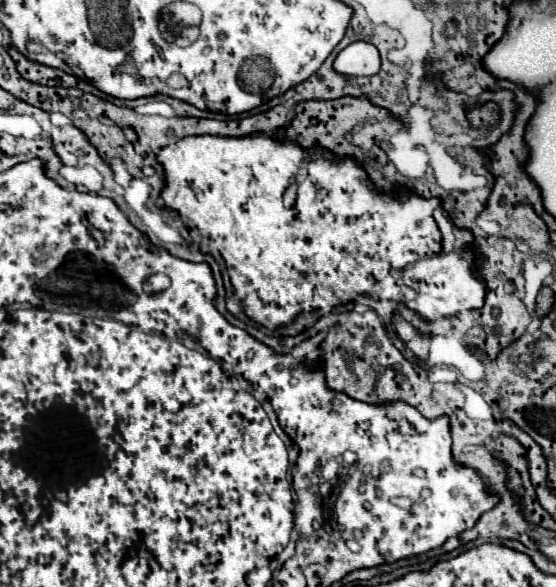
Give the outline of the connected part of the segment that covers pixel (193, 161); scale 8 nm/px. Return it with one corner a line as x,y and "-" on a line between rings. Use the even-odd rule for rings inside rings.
256,133
256,135
248,135
248,137
242,137
242,139
234,139
234,137
214,137
214,135
200,135
200,137
184,137
184,139
180,139
180,141
176,141
176,143
172,143
170,147
166,147
166,149
160,149
158,151
158,161
164,165
164,171
166,171
166,187
162,189
162,193
160,193
160,201
158,201
158,205
164,205
164,207
170,207
170,209
176,209
178,213
180,213
180,217
184,217
184,219
188,219
188,221
192,221
192,225
194,227
198,227
200,231
208,231
210,233
210,239
214,241
214,245
220,249
220,253
222,253
222,257
224,257
224,261
226,261
226,267
228,267
228,275
230,275
230,279
232,279
232,285
234,285
234,289
236,289
236,293
240,295
240,299
242,299
242,305
244,305
244,309
246,309
246,313
250,313
252,315
252,319
256,321
256,323
262,323
264,327
268,327
268,329
274,329
274,327
280,327
280,325
286,325
286,323
290,323
290,321
294,321
294,317
298,315
298,313
302,313
302,311
318,311
318,315
322,317
322,315
326,315
326,313
330,313
336,305
342,305
342,303
348,303
348,301
352,301
356,295
360,295
360,293
366,293
366,295
370,295
370,298
375,300
376,297
380,297
380,299
390,299
390,301
404,301
410,309
414,309
416,313
420,313
424,319
428,319
428,321
432,321
432,319
440,319
440,317
448,317
448,315
454,315
454,313
458,313
458,311
464,311
464,309
480,309
480,305
484,305
484,295
486,295
486,289
484,289
484,283
480,281
480,279
476,279
474,277
474,271
472,271
472,261
474,261
474,253
468,249
468,245
472,243
472,233
470,231
466,231
466,229
462,229
462,231
458,231
458,253
456,253
456,247
450,251
450,255
444,255
444,251
442,251
442,235
440,235
440,229
438,229
438,225
436,225
436,221
434,221
434,217
432,217
432,205
416,205
416,197
414,195
400,195
400,197
392,197
392,195
380,195
380,193
374,193
372,191
372,185
368,183
368,179
366,179
366,173
364,173
364,169
354,161
354,159
342,159
342,161
328,161
328,159
310,159
308,155
304,155
304,149
300,149
296,143
292,143
292,141
286,141
286,143
280,143
276,137
272,137
272,135
264,135
264,133
-
288,189
296,189
296,197
294,197
294,203
292,205
286,205
284,203
284,195
288,193
-
404,287
410,287
410,289
414,289
418,295
416,295
416,299
412,299
412,301
408,301
406,297
404,297

